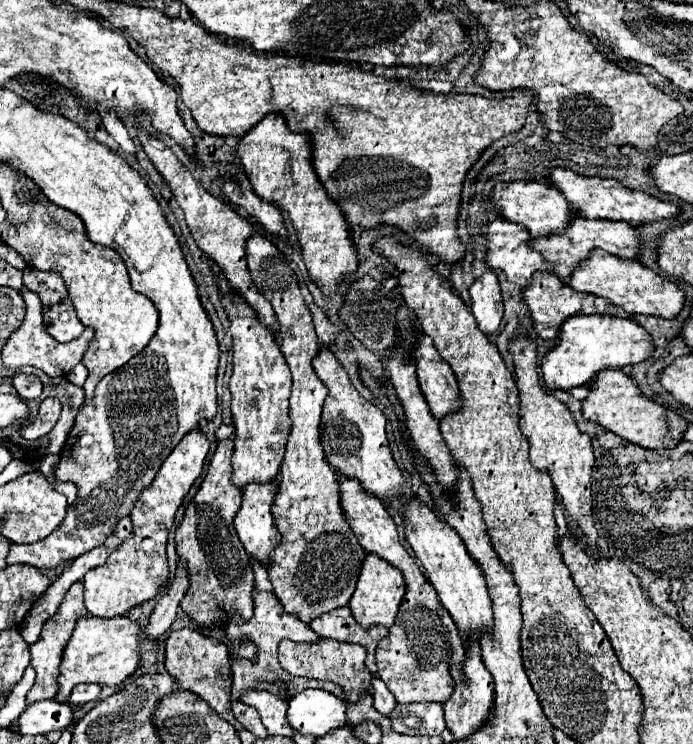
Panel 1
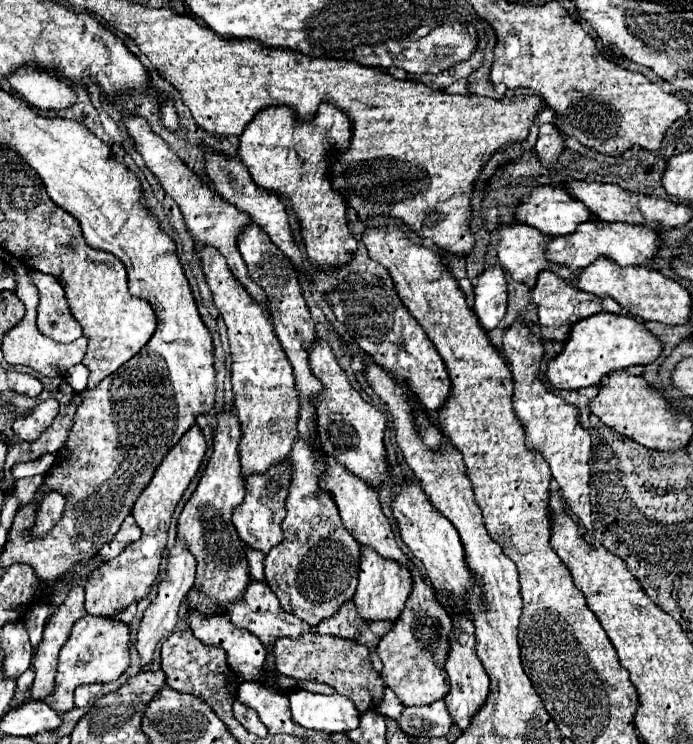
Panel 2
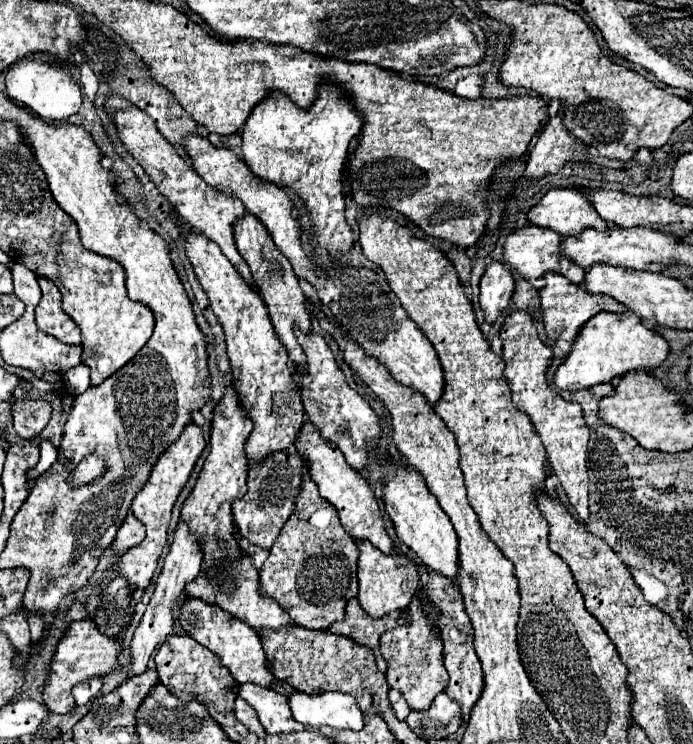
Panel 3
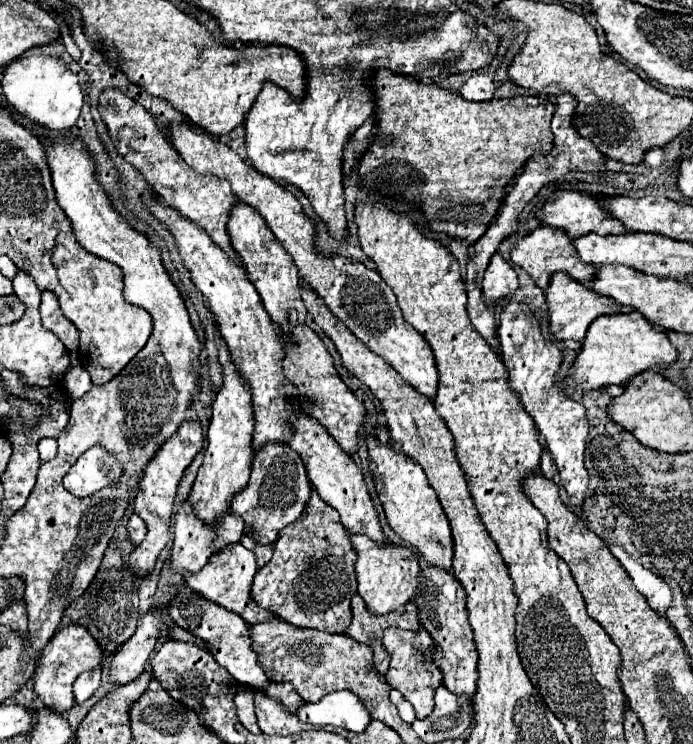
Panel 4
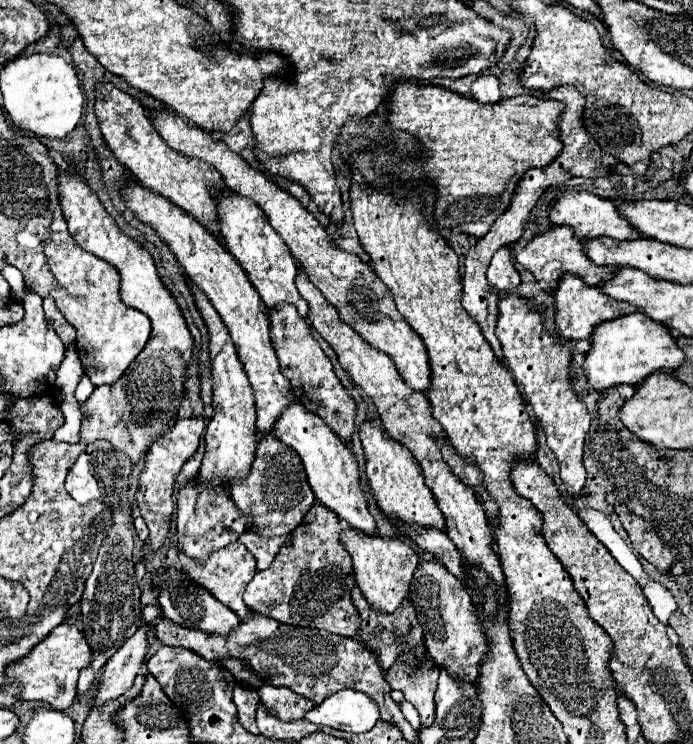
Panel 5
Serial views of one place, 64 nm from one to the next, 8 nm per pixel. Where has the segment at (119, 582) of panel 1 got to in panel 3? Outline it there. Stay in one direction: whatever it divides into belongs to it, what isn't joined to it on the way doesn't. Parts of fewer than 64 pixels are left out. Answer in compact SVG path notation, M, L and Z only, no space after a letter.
M190 424L182 436L164 452L164 456L156 462L156 466L152 468L152 474L146 482L146 486L136 494L134 498L134 504L132 504L132 514L144 524L146 528L146 538L132 546L126 554L122 554L114 566L110 570L106 570L106 576L94 586L94 592L88 596L86 600L86 610L90 616L96 614L98 608L102 608L102 594L104 590L110 586L110 582L116 578L116 576L124 576L128 580L128 590L130 594L134 592L144 592L148 586L150 586L150 580L154 576L154 570L158 566L158 558L162 554L162 550L166 548L166 530L168 530L168 522L170 522L170 514L172 514L172 508L174 508L174 502L178 500L184 484L188 482L202 450L204 450L206 442L204 442L204 436L202 436L202 430L196 426L196 424Z

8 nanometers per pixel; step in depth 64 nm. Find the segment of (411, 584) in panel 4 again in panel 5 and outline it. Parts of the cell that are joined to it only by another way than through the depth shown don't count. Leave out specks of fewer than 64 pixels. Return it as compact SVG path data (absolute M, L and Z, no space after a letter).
M346 528L340 536L342 536L342 544L346 546L346 550L354 560L356 584L362 590L368 604L378 612L394 612L410 594L410 582L414 570L420 564L418 552L396 538L366 536L364 532L356 532L354 528Z

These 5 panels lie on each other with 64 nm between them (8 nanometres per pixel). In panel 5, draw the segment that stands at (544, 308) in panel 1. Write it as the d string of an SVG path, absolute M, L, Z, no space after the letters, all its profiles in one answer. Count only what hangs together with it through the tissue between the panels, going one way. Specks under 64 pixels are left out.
M564 274L558 280L558 288L554 292L554 312L556 312L554 322L556 322L558 336L562 336L564 340L588 340L592 334L592 328L598 322L606 322L606 320L612 320L624 314L632 314L636 312L636 308L628 302L618 302L618 300L608 298L596 286L584 284L578 276Z

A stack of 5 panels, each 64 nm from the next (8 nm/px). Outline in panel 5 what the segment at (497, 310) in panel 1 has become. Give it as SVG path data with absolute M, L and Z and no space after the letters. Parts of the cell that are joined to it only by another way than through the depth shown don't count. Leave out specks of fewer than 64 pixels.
M508 246L500 248L494 254L494 258L488 266L486 278L488 278L490 288L496 292L514 292L518 288L520 278L518 278L518 270L514 268L514 260L510 258Z

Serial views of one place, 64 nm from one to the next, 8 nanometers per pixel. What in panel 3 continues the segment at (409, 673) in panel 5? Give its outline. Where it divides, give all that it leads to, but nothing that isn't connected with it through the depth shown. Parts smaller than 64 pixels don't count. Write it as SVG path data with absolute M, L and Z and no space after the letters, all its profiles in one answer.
M420 590L414 596L414 600L408 604L408 622L406 626L398 626L394 630L384 632L384 636L380 638L380 654L388 664L386 670L386 680L390 684L390 688L398 690L410 708L414 710L426 710L432 700L442 694L446 690L446 668L444 668L444 644L440 640L440 636L436 634L438 630L438 620L440 616L436 616L436 612L426 614L424 612L424 598L420 598Z

